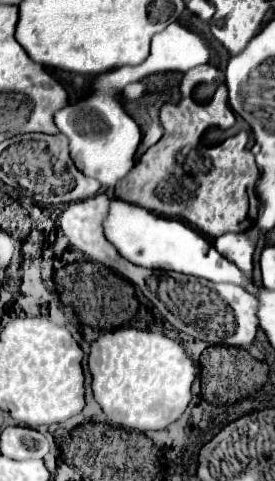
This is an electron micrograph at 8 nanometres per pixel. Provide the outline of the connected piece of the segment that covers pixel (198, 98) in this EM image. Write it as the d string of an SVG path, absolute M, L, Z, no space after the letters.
M203 64L185 72L181 86L181 102L171 104L165 102L161 106L159 118L163 126L163 136L157 144L153 144L139 162L131 168L127 178L119 180L115 186L115 196L139 204L151 212L157 212L167 218L179 218L205 234L207 238L217 238L225 232L243 232L257 218L257 192L255 182L259 180L259 170L253 154L247 150L249 134L237 128L237 118L227 102L227 86L225 76L211 64Z

